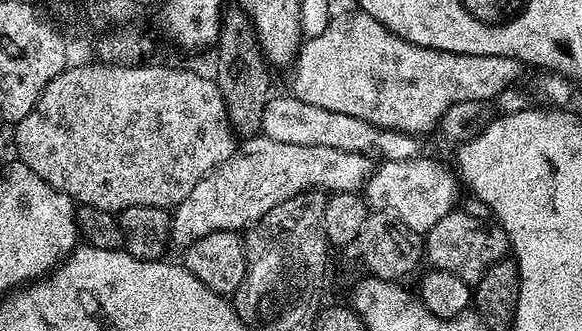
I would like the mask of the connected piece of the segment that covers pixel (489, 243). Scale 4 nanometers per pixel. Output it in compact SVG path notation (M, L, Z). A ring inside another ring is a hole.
M455 211L444 215L424 234L424 257L436 269L443 269L467 283L477 283L496 262L508 253L506 233L489 220L481 221L470 213Z

